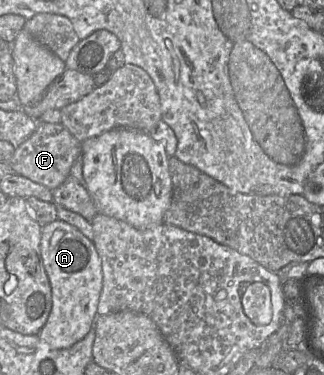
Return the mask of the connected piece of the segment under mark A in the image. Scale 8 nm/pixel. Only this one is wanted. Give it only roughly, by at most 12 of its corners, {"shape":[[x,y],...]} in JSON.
{"shape":[[59,219],[41,227],[52,308],[38,337],[85,337],[102,290],[93,242]]}

